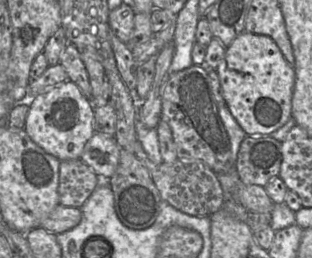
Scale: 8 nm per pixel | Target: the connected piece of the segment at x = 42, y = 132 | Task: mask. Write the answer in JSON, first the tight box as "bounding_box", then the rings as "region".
{"bounding_box":[24,80,95,161],"region":[[[70,80],[38,94],[26,117],[24,130],[30,139],[59,161],[80,159],[86,143],[95,133],[94,105]]]}

